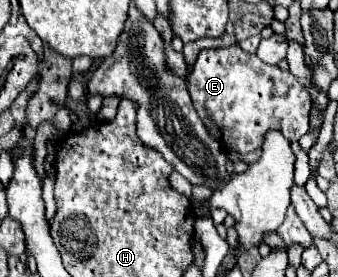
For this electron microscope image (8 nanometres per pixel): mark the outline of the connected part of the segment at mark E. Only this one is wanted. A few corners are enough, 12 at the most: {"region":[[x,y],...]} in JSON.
{"region":[[238,44],[202,50],[188,92],[222,148],[310,130],[310,96]]}

